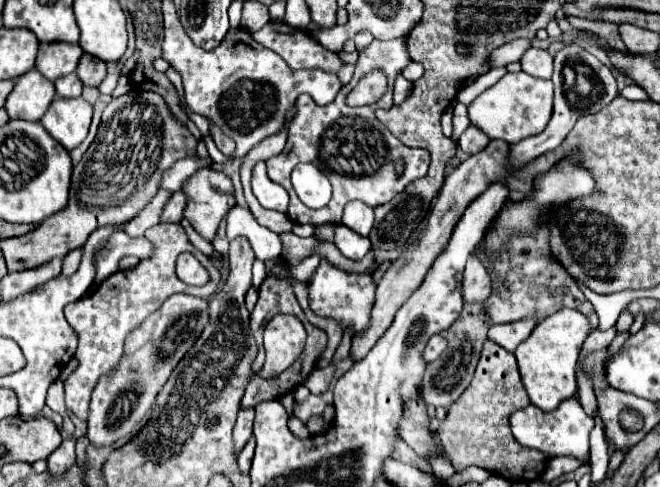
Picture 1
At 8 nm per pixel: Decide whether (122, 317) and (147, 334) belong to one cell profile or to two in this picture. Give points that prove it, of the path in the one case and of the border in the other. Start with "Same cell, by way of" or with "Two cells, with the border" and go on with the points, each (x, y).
Two cells, with the border (120, 364), (125, 355), (127, 338), (137, 328), (140, 328), (140, 325), (152, 313), (155, 313), (166, 299)

